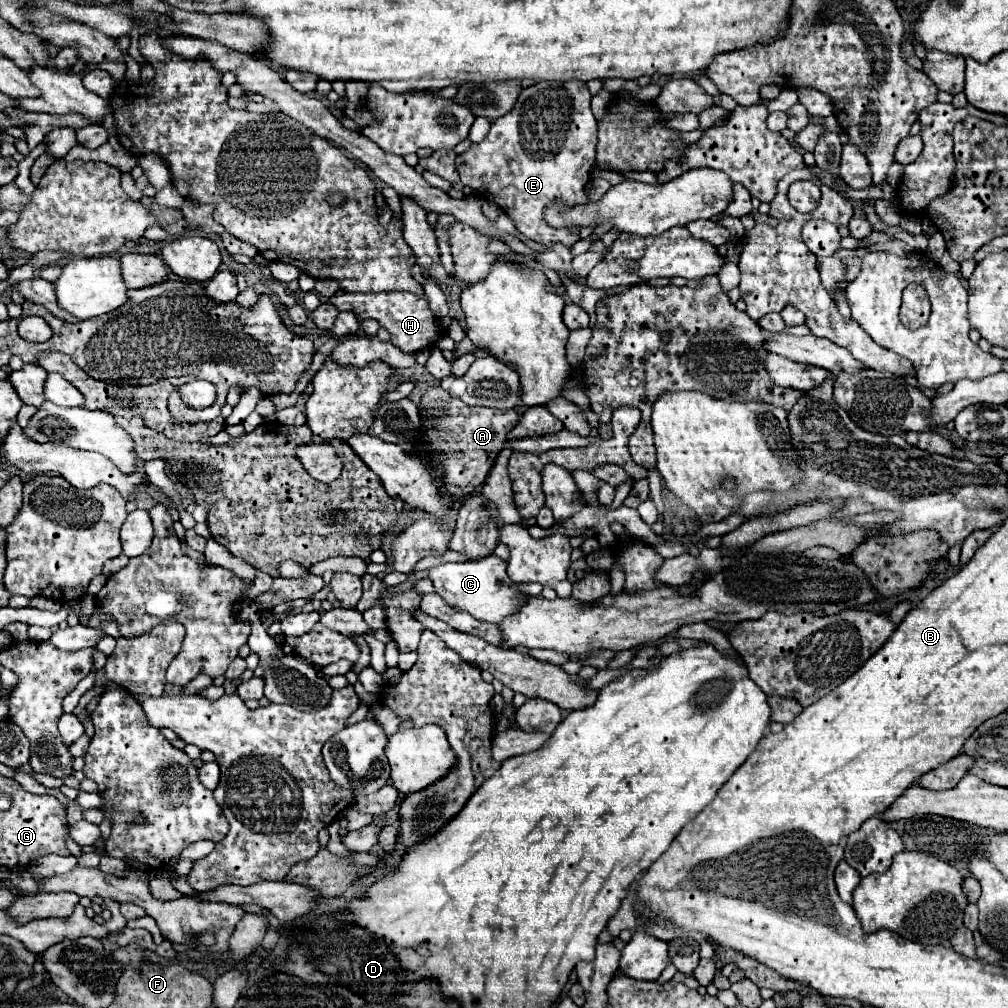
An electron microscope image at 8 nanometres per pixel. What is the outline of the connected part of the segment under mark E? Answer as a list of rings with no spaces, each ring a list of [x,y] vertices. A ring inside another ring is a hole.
[[[538,81],[532,87],[524,87],[514,103],[512,111],[496,119],[490,127],[490,133],[480,141],[472,143],[466,153],[456,157],[456,169],[460,173],[460,181],[474,191],[478,191],[484,199],[494,201],[502,211],[516,221],[516,227],[522,235],[532,241],[550,245],[550,241],[560,241],[572,247],[580,241],[578,231],[568,229],[552,229],[544,225],[544,205],[548,201],[564,201],[566,205],[584,203],[586,193],[584,187],[590,181],[590,171],[594,169],[594,155],[596,155],[596,119],[590,111],[590,91],[584,81]]]

